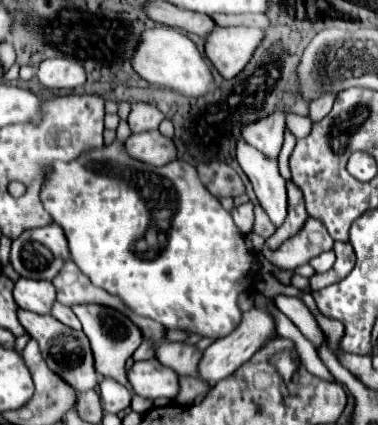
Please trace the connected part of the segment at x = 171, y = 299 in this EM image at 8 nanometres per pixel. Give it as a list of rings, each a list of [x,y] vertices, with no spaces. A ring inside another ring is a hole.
[[[116,140],[114,144],[104,146],[102,150],[92,150],[88,154],[82,154],[78,160],[74,160],[74,164],[54,164],[54,172],[42,188],[44,208],[50,212],[54,222],[62,226],[62,230],[68,238],[68,244],[70,244],[70,256],[72,256],[74,264],[92,280],[92,284],[104,288],[112,296],[118,296],[134,314],[154,318],[166,330],[184,330],[186,334],[198,334],[198,336],[210,338],[210,340],[220,340],[220,338],[228,336],[242,320],[242,310],[238,306],[238,296],[248,290],[246,280],[248,280],[248,272],[252,270],[252,262],[254,262],[254,254],[246,248],[242,232],[234,224],[232,216],[222,208],[222,204],[198,180],[198,174],[196,174],[194,166],[190,166],[182,160],[174,160],[166,166],[156,168],[156,166],[150,166],[150,164],[130,160],[130,156],[126,156],[122,152],[122,148],[124,146]]]

